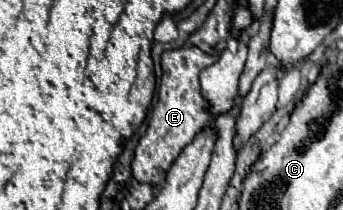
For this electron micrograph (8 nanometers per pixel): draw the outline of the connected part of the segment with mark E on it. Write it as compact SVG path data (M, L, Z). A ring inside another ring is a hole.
M186 44L178 50L168 50L162 54L162 72L164 74L162 74L162 82L160 82L160 90L158 90L158 104L152 110L148 130L140 138L134 160L132 160L132 176L138 182L150 184L154 188L162 186L166 168L174 162L174 158L182 152L182 148L192 142L196 132L202 130L204 126L208 126L210 118L204 110L206 102L200 94L198 74L212 62L214 62L214 56L204 54L200 48L196 48L192 44Z

